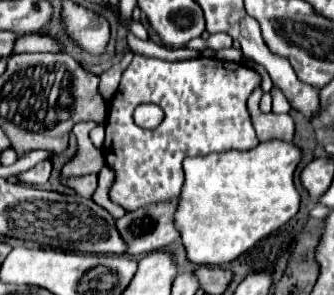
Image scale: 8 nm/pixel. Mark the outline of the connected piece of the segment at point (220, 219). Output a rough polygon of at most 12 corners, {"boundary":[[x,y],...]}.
{"boundary":[[297,145],[185,159],[175,223],[231,263],[301,205]]}

